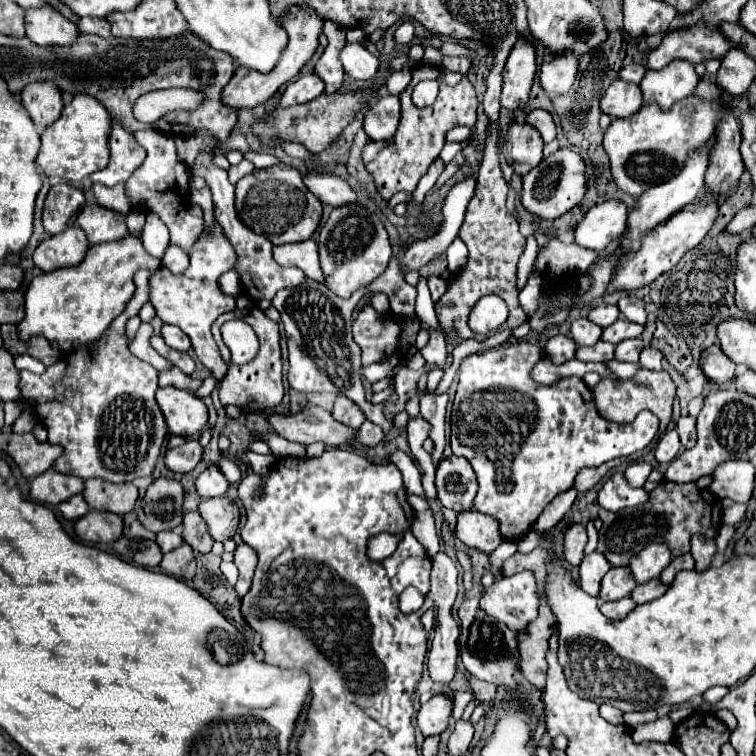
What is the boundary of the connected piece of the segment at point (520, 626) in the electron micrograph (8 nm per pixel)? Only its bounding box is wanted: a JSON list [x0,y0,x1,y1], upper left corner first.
[481,570,539,634]

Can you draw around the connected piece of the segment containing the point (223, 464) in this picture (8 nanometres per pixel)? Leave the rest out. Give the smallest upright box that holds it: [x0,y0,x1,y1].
[217,458,242,484]

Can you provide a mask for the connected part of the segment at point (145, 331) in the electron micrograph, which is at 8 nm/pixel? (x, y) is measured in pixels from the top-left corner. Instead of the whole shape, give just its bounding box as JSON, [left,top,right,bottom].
[129,324,173,372]

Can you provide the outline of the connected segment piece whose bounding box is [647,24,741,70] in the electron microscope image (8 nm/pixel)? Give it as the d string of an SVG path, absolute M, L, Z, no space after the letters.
M699 24L683 32L671 32L663 38L659 48L647 56L649 70L661 70L673 60L687 60L691 64L707 62L711 58L721 60L729 48L741 48L733 44L719 28Z

